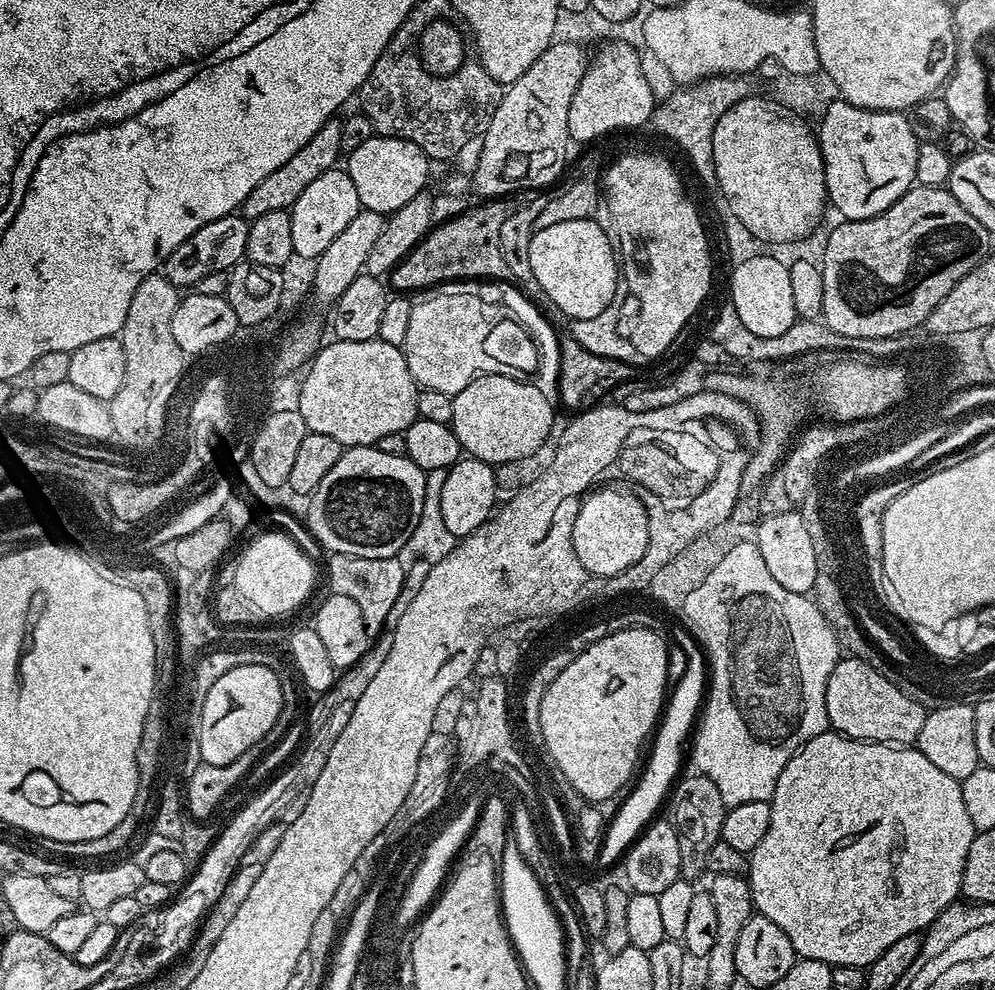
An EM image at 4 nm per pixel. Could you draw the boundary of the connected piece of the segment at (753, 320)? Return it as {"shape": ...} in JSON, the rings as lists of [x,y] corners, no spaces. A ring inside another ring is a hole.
{"shape":[[[774,254],[750,257],[732,268],[732,296],[730,302],[734,310],[738,310],[738,318],[742,318],[742,326],[750,330],[750,334],[758,334],[758,338],[778,338],[778,334],[786,334],[798,317],[794,310],[794,297],[790,287],[789,265],[783,264]]]}

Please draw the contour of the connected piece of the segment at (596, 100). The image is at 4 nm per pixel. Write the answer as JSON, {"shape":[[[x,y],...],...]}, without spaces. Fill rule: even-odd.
{"shape":[[[620,38],[609,39],[601,43],[600,48],[588,61],[582,82],[570,102],[570,122],[568,134],[573,141],[597,141],[607,137],[607,132],[616,132],[619,128],[636,128],[639,124],[648,124],[653,109],[658,104],[652,97],[652,84],[644,73],[644,64],[640,56]]]}

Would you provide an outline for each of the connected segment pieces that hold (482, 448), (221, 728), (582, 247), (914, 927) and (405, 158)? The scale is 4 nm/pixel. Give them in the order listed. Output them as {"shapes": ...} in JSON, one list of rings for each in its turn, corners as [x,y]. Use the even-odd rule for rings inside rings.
{"shapes":[[[[475,376],[470,386],[453,396],[452,401],[454,414],[451,425],[461,449],[471,459],[493,466],[533,456],[557,423],[552,413],[553,401],[542,394],[542,390],[509,376]]],[[[238,665],[237,668],[229,672],[222,673],[210,690],[205,695],[205,700],[199,704],[198,718],[200,735],[200,759],[210,766],[226,766],[234,762],[234,758],[239,758],[241,754],[246,754],[250,746],[258,742],[274,722],[278,721],[279,711],[283,706],[283,692],[280,689],[280,677],[276,672],[264,665]]],[[[558,222],[557,228],[536,228],[530,238],[529,258],[530,267],[544,294],[556,296],[551,307],[557,313],[568,308],[572,316],[596,316],[596,312],[608,304],[608,296],[612,296],[612,252],[608,252],[608,240],[600,236],[600,228],[592,228],[592,224],[567,222]]],[[[829,730],[810,738],[810,742],[806,742],[796,751],[794,758],[790,758],[790,762],[786,762],[786,770],[782,770],[782,774],[778,778],[778,786],[774,786],[774,794],[770,801],[770,826],[766,829],[766,835],[762,838],[762,842],[758,842],[758,846],[754,846],[754,850],[748,856],[746,879],[752,891],[752,906],[759,915],[770,918],[770,922],[774,922],[774,926],[778,926],[782,930],[782,934],[786,934],[786,938],[790,938],[790,946],[794,946],[797,957],[805,960],[817,960],[833,966],[858,966],[867,969],[869,964],[882,958],[882,954],[886,954],[886,950],[890,950],[890,946],[894,946],[894,942],[898,942],[898,938],[906,938],[906,934],[914,934],[915,932],[923,933],[935,922],[938,914],[942,914],[942,910],[946,910],[950,905],[957,903],[958,897],[961,895],[960,887],[966,866],[966,854],[970,854],[970,842],[974,842],[976,833],[974,822],[970,822],[970,814],[966,810],[966,802],[962,802],[960,781],[950,778],[950,774],[946,774],[943,770],[938,770],[938,766],[934,766],[934,762],[930,762],[930,758],[926,758],[926,754],[922,754],[919,748],[872,744],[869,740],[852,740],[849,736],[841,736],[840,733]]],[[[373,134],[368,141],[347,153],[346,160],[346,170],[358,190],[360,207],[365,212],[397,212],[410,202],[410,198],[425,191],[430,161],[426,153],[409,140]]]]}

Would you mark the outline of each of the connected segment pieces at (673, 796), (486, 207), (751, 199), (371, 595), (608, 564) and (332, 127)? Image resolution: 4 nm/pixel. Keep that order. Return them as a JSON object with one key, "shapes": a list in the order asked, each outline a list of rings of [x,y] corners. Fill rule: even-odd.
{"shapes":[[[[699,774],[691,775],[681,775],[677,779],[667,797],[666,812],[668,808],[670,823],[678,834],[678,850],[682,854],[681,877],[696,882],[700,875],[705,875],[710,850],[720,840],[726,805],[722,802],[722,794],[718,794],[718,786],[714,786],[710,778]]],[[[488,198],[482,204],[435,225],[389,273],[389,287],[400,294],[412,294],[414,290],[430,290],[457,280],[504,282],[500,224],[508,216],[508,198]]],[[[754,103],[730,106],[714,126],[712,138],[716,184],[732,211],[729,213],[756,238],[764,239],[770,246],[792,244],[795,240],[804,239],[814,228],[817,229],[828,204],[824,159],[818,136],[813,129],[811,132],[807,128],[807,123],[795,124],[796,120],[791,115],[780,110],[775,112],[768,104]]],[[[331,553],[328,560],[328,584],[332,592],[346,594],[346,598],[354,598],[358,608],[362,610],[362,620],[369,637],[379,637],[385,631],[384,623],[389,617],[394,602],[402,590],[405,568],[394,556],[390,558],[358,558],[358,554]]],[[[604,486],[579,501],[572,531],[574,554],[592,576],[617,576],[639,563],[648,545],[648,515],[635,494]]],[[[339,119],[328,120],[322,130],[318,130],[318,134],[314,134],[314,138],[306,142],[306,146],[302,146],[302,150],[298,150],[298,154],[294,154],[290,162],[286,162],[286,166],[278,166],[274,174],[262,178],[262,182],[258,182],[258,186],[254,186],[250,194],[246,194],[242,205],[244,219],[249,222],[257,220],[262,218],[262,214],[270,214],[270,210],[289,211],[292,204],[298,202],[298,194],[302,194],[302,190],[306,190],[306,186],[310,186],[310,182],[318,178],[318,174],[326,174],[326,170],[337,167],[339,160],[336,159],[341,159],[342,156],[342,128]]]]}

